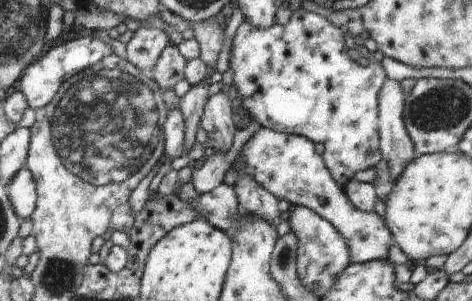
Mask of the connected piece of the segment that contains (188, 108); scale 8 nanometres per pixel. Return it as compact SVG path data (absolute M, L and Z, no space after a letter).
M201 82L202 85L190 86L189 91L181 97L179 109L185 120L184 131L184 155L191 151L191 147L195 145L195 134L199 129L200 121L206 104L207 90L209 85Z

